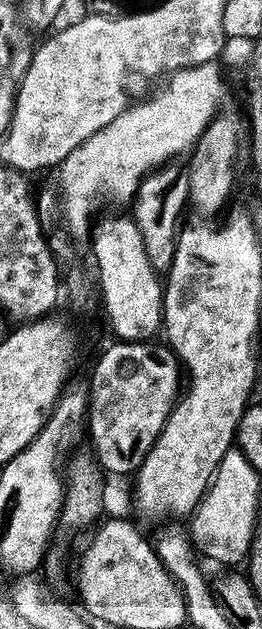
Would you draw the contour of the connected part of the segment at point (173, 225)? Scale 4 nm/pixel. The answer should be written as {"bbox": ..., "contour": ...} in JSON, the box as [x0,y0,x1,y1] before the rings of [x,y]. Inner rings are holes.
{"bbox":[134,166,192,274],"contour":[[[176,166],[157,168],[145,177],[134,197],[134,219],[142,230],[142,242],[146,242],[146,258],[150,258],[150,266],[157,274],[167,273],[168,267],[174,262],[176,239],[180,237],[182,221],[185,219],[184,207],[189,207],[192,190],[191,175],[172,167]]]}

